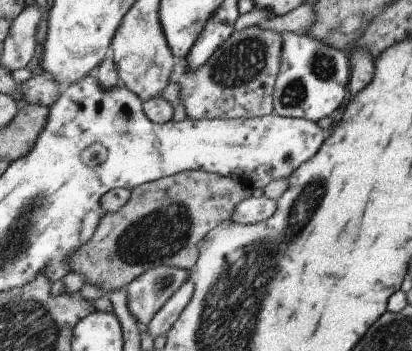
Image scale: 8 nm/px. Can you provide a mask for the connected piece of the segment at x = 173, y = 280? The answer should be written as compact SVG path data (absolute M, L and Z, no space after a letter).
M158 265L133 278L123 289L126 306L137 325L145 326L159 308L188 279L188 271L175 266Z

